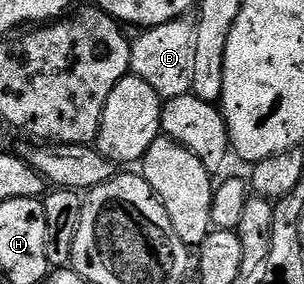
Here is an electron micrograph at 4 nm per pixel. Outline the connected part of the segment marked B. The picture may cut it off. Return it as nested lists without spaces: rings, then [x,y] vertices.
[[[189,18],[163,22],[163,26],[144,29],[138,36],[141,37],[132,41],[129,63],[132,75],[143,78],[151,90],[160,94],[162,101],[190,95],[193,91],[191,77],[195,75],[196,23]]]

